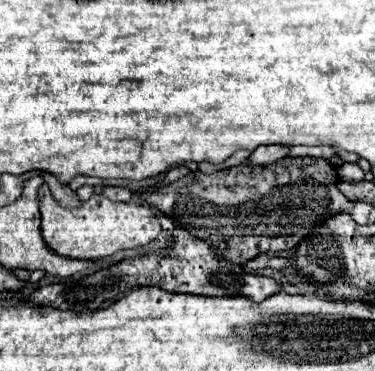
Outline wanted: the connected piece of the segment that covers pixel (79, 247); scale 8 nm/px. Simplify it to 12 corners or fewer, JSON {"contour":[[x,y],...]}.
{"contour":[[39,188],[43,238],[99,260],[161,232],[145,204],[93,194],[65,208]]}

